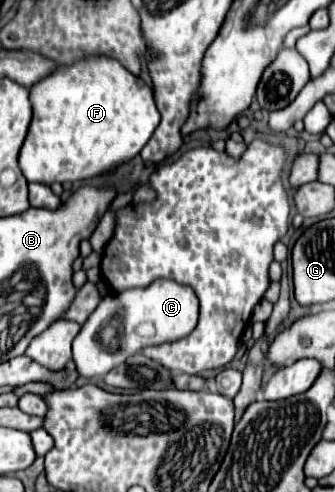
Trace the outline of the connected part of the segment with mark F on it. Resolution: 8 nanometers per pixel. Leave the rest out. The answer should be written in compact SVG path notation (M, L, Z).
M93 57L93 61L79 61L71 67L61 65L57 73L51 73L45 77L45 81L33 85L31 101L33 121L29 127L29 137L21 147L19 159L19 167L29 183L33 181L51 185L107 177L115 173L123 163L139 155L159 125L159 111L155 107L153 89L113 59Z

